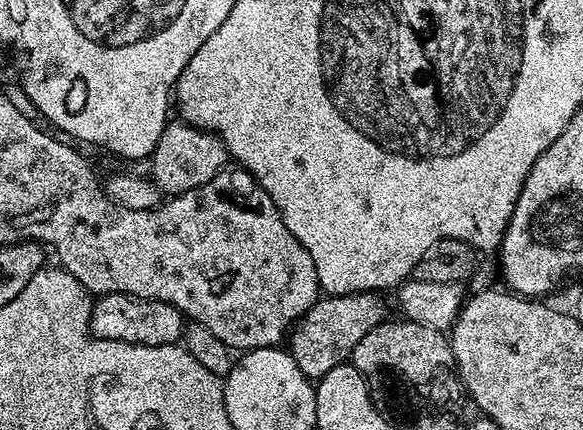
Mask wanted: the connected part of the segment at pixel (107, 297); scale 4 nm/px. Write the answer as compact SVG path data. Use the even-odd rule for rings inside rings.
M101 293L93 300L88 327L93 337L114 339L146 347L174 345L181 340L186 318L170 303L142 299L125 293Z

